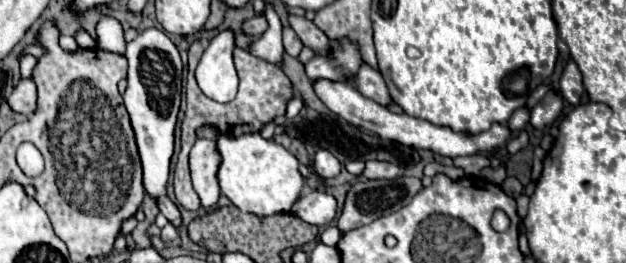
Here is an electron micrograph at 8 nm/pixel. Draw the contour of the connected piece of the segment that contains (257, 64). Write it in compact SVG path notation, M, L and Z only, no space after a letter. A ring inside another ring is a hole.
M198 38L192 42L190 50L188 50L188 86L186 86L186 116L184 116L184 124L182 124L182 150L178 154L178 164L174 170L174 194L176 200L180 202L180 206L184 206L186 210L200 210L200 198L196 194L196 190L192 190L192 180L190 180L190 164L188 164L188 154L196 142L196 134L194 130L198 126L210 124L214 128L220 130L220 134L230 134L230 136L238 136L238 134L246 134L246 132L260 132L260 128L268 122L272 122L276 116L286 112L286 100L292 96L292 82L288 80L288 76L274 64L264 62L256 56L252 56L248 50L236 48L234 50L234 64L240 76L240 88L236 94L236 100L228 102L228 104L220 104L214 102L212 98L206 98L202 94L202 90L196 84L194 72L196 66L200 62L200 56L206 48L206 38Z

